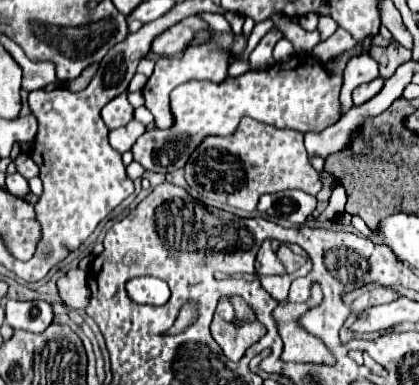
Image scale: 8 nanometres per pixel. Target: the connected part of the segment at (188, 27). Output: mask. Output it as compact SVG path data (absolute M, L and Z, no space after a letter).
M185 18L185 22L179 22L177 26L173 26L173 30L167 30L165 34L161 34L161 38L157 38L157 42L153 42L151 52L159 54L159 56L183 54L199 30L211 32L209 24L203 18Z

